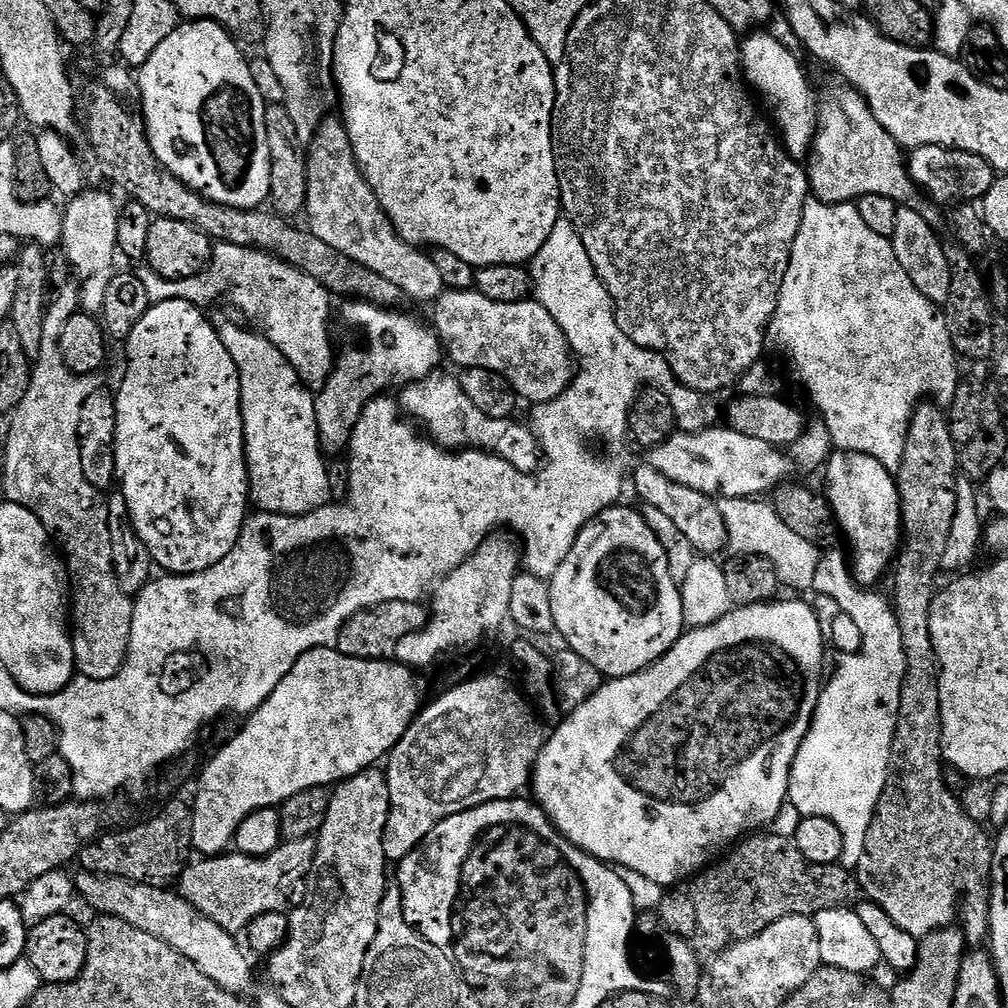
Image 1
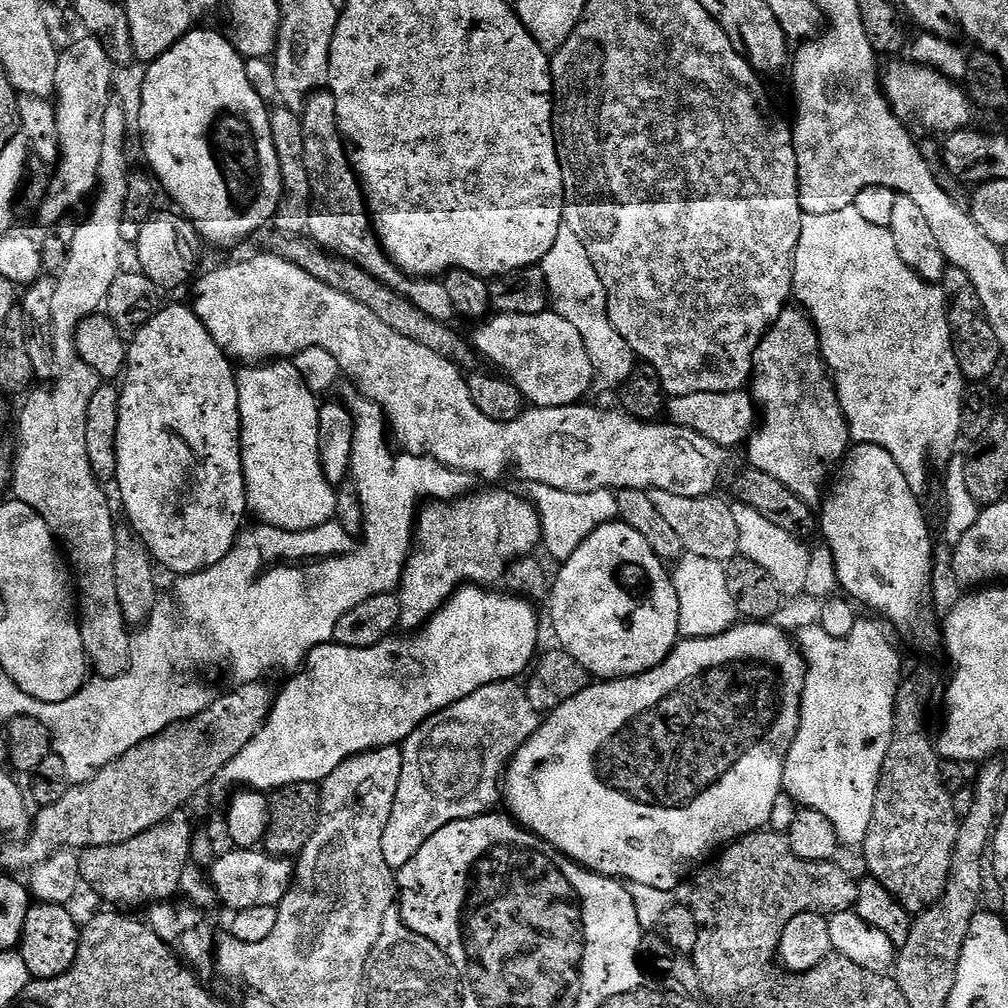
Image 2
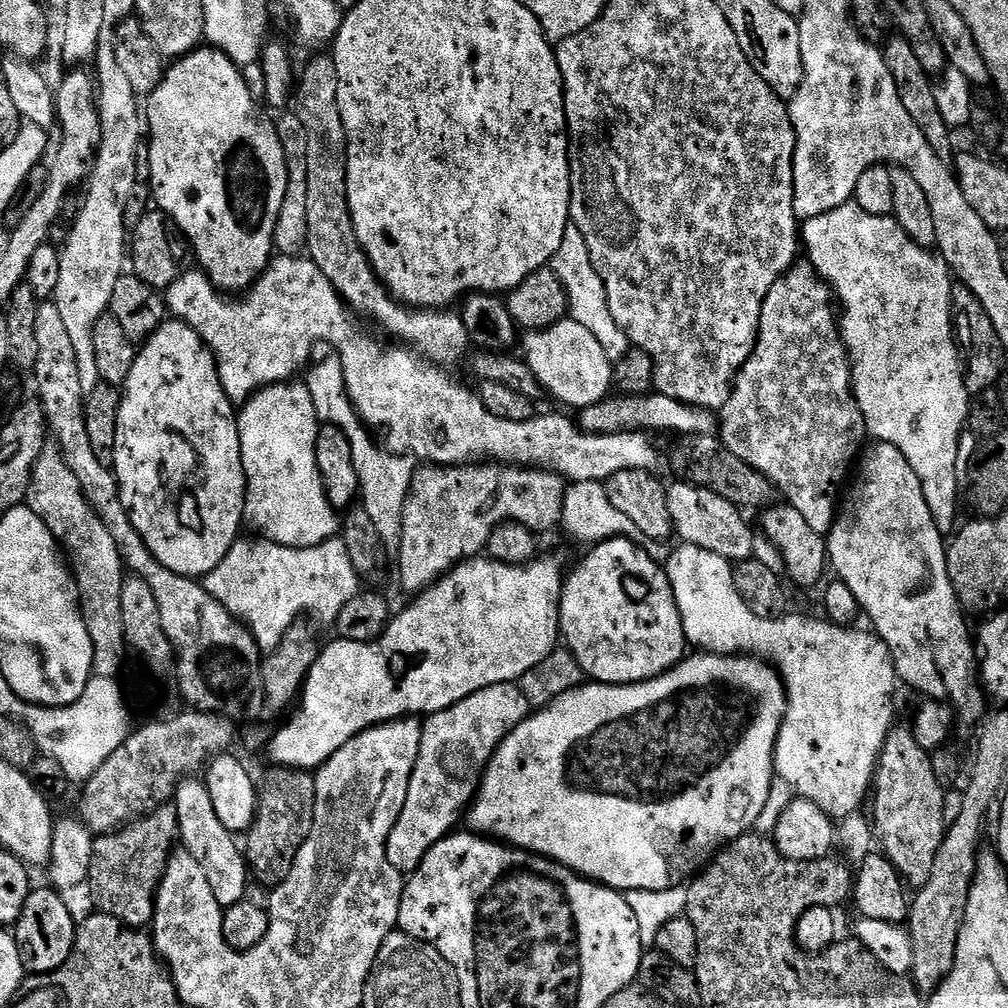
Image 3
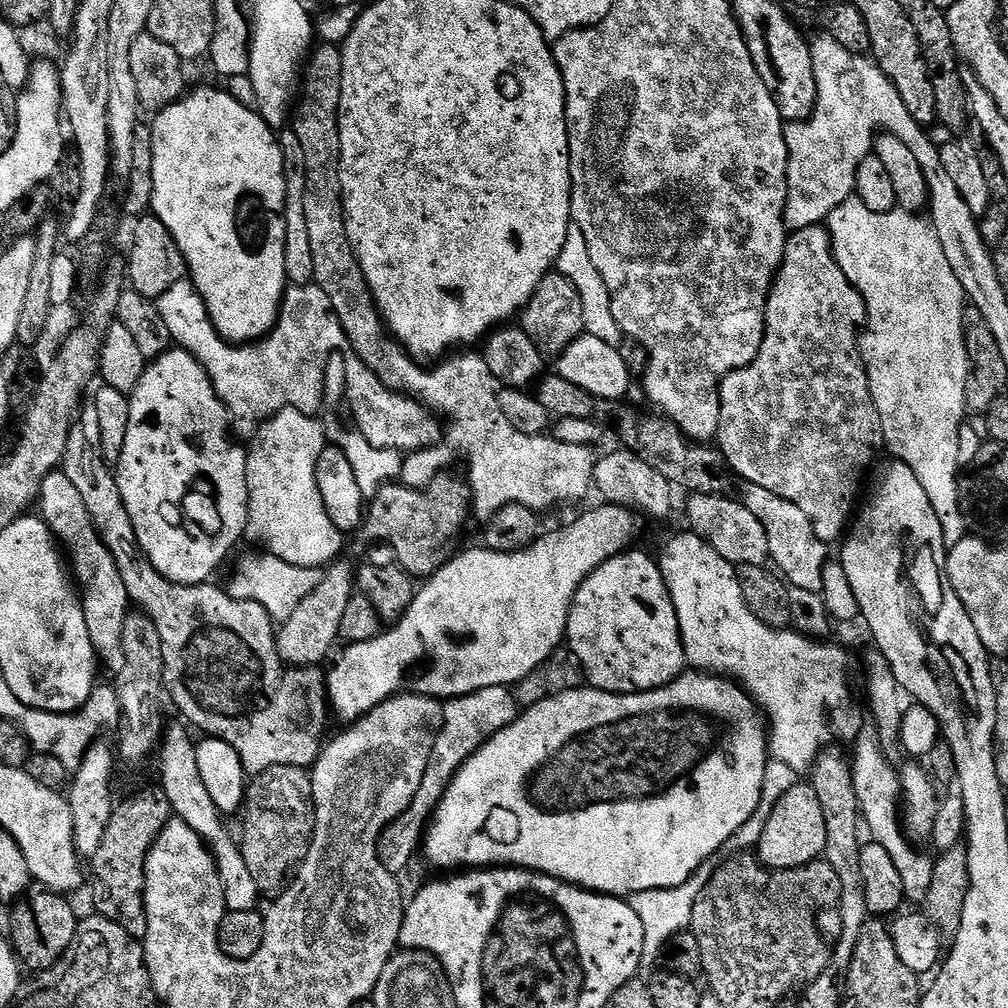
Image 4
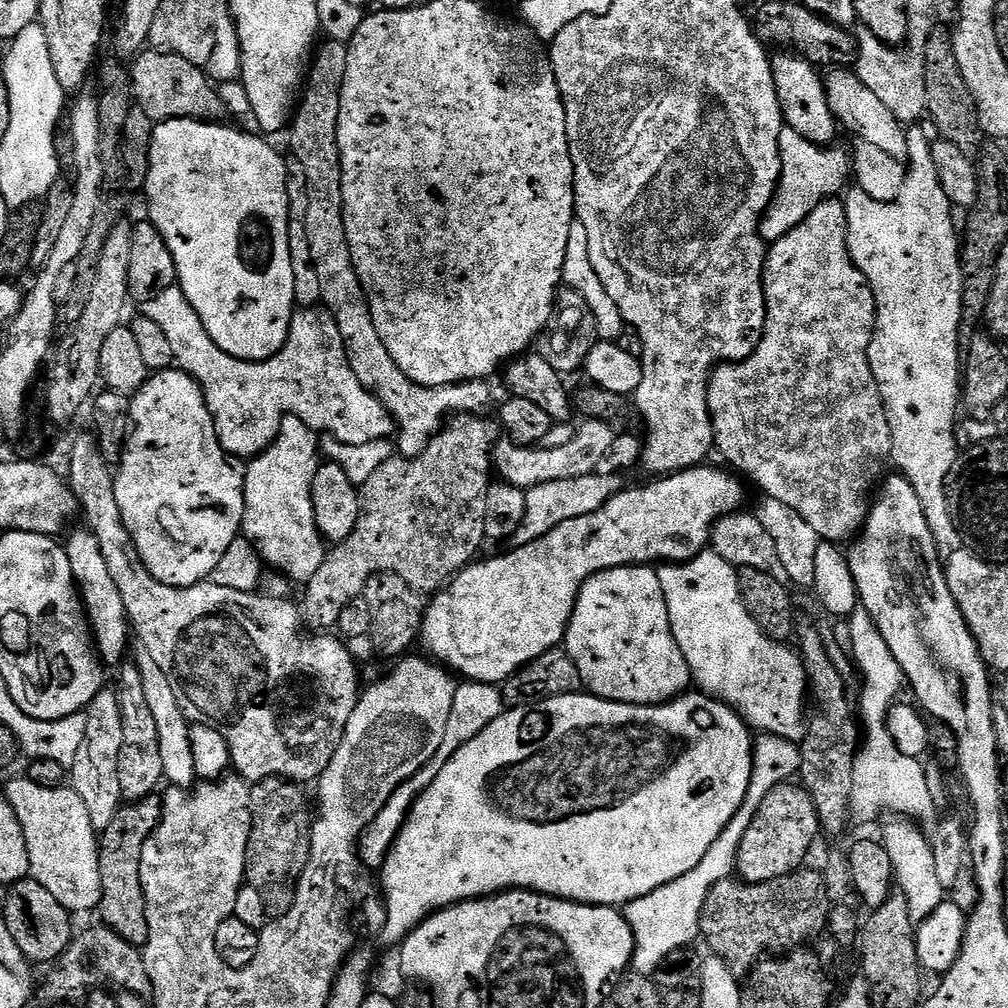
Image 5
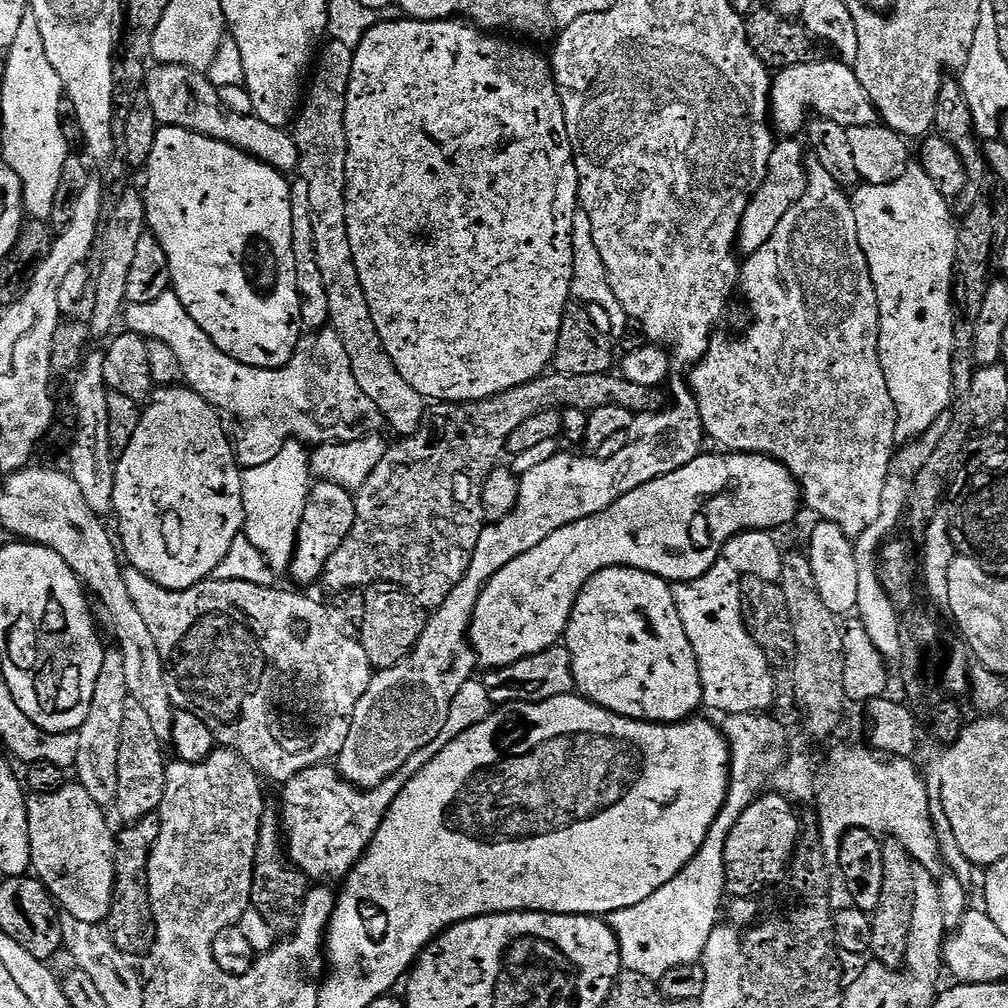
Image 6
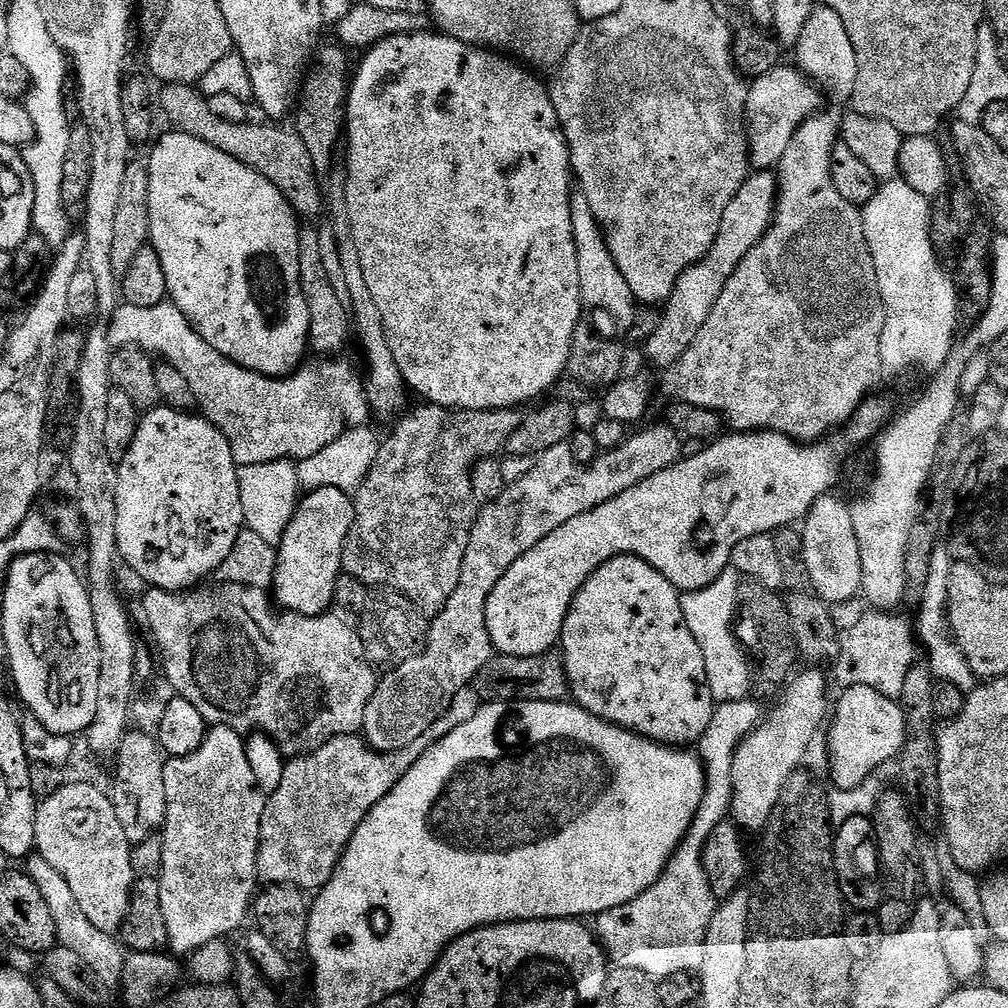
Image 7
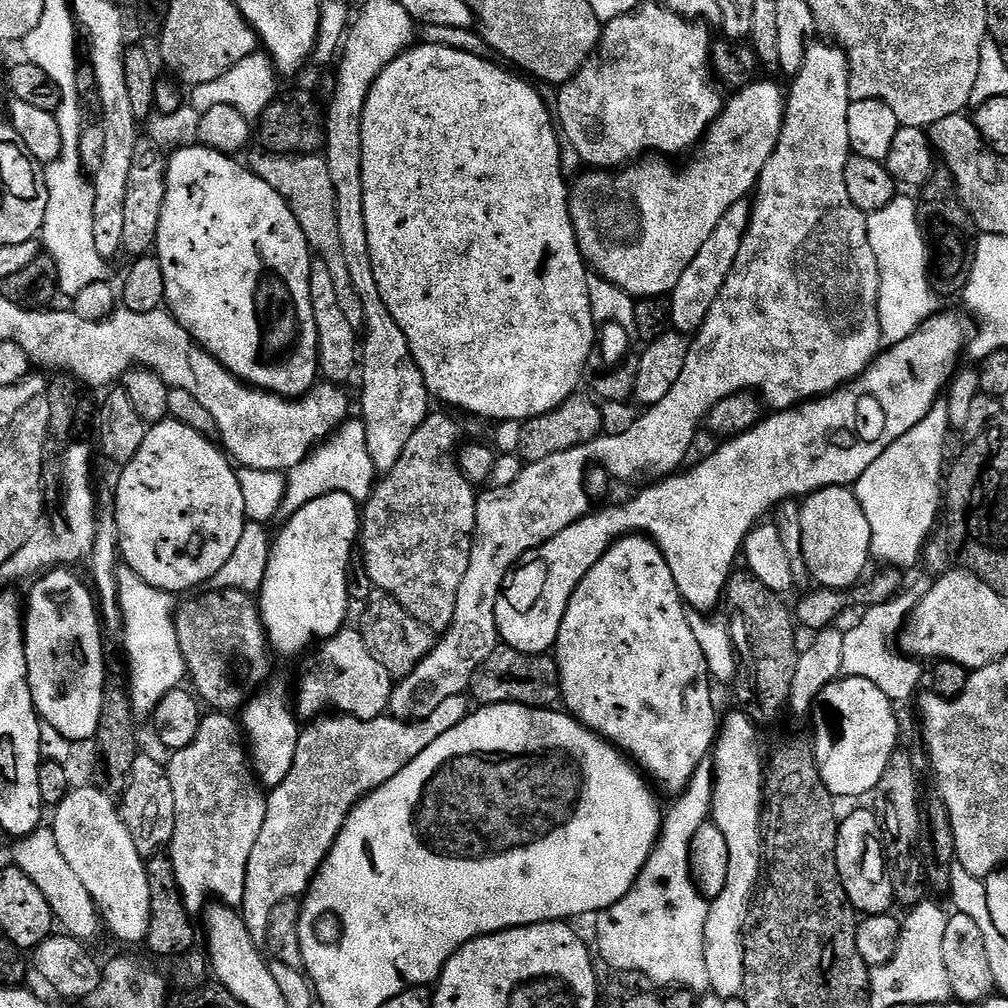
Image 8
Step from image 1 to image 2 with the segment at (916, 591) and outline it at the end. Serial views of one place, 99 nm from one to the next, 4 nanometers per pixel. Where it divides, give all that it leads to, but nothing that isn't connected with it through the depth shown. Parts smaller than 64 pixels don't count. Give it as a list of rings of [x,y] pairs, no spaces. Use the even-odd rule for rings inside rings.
[[[903,661],[890,750],[886,750],[886,762],[880,771],[870,830],[862,845],[864,864],[868,867],[867,875],[882,882],[882,886],[886,886],[886,890],[894,894],[904,909],[913,914],[925,912],[943,896],[961,822],[961,817],[954,812],[952,794],[946,790],[939,777],[941,757],[937,753],[933,733],[928,733],[928,711],[932,708],[932,699],[936,696],[939,684],[939,674],[926,661]]]

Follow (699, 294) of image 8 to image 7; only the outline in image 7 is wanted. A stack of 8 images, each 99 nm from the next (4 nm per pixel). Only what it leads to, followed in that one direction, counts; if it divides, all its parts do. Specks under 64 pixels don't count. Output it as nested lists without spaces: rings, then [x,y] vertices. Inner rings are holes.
[[[756,170],[742,182],[742,190],[730,198],[730,206],[722,213],[722,226],[718,226],[718,238],[714,238],[714,246],[694,266],[687,268],[678,278],[670,298],[663,305],[662,315],[658,322],[658,330],[646,341],[648,356],[660,367],[667,370],[672,367],[686,350],[690,350],[690,342],[698,338],[698,330],[706,326],[706,318],[710,318],[710,310],[714,310],[714,302],[718,302],[718,294],[722,294],[722,286],[738,270],[742,258],[767,234],[776,215],[776,197],[778,195],[778,176],[772,170]]]

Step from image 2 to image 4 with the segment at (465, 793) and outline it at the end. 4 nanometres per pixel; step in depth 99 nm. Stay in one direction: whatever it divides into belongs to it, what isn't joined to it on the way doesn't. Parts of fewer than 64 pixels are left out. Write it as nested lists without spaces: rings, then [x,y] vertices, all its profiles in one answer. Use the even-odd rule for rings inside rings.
[[[490,686],[465,696],[453,696],[444,704],[442,730],[436,735],[426,774],[422,774],[422,786],[418,786],[418,794],[414,794],[404,813],[380,834],[378,854],[386,870],[403,874],[411,866],[412,859],[421,851],[426,829],[436,815],[436,807],[440,805],[440,799],[446,794],[456,772],[491,736],[509,728],[517,715],[518,705],[511,687]]]

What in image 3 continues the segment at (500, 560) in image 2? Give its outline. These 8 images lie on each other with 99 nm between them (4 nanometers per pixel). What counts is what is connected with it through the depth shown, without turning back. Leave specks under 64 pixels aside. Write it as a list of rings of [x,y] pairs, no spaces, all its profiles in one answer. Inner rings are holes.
[[[476,462],[471,466],[420,466],[407,481],[400,523],[400,584],[411,594],[424,592],[457,564],[479,557],[487,549],[492,529],[509,522],[526,526],[537,534],[561,523],[566,484],[555,472],[521,468],[499,462]]]

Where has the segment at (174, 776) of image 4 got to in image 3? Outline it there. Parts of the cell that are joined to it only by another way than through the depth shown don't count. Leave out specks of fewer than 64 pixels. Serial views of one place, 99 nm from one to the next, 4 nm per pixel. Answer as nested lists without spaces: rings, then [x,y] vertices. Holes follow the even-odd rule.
[[[200,778],[181,780],[176,788],[174,803],[178,810],[183,851],[202,858],[206,882],[210,882],[210,890],[214,890],[214,896],[221,909],[234,906],[238,901],[245,899],[249,895],[250,869],[238,847],[237,837],[228,832],[226,826],[222,826],[222,822],[218,822],[218,814],[214,814],[214,802],[210,802],[207,783]]]

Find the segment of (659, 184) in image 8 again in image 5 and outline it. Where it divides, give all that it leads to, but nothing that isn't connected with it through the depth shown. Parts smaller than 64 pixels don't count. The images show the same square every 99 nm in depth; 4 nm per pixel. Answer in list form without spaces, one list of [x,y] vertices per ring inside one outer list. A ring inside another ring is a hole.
[[[832,70],[827,73],[824,80],[824,89],[828,92],[828,105],[833,116],[848,132],[853,132],[856,140],[865,140],[886,154],[890,158],[901,162],[908,159],[908,146],[910,137],[909,129],[890,114],[890,109],[881,102],[871,90],[866,90],[866,86],[858,79],[855,71],[852,70]]]

